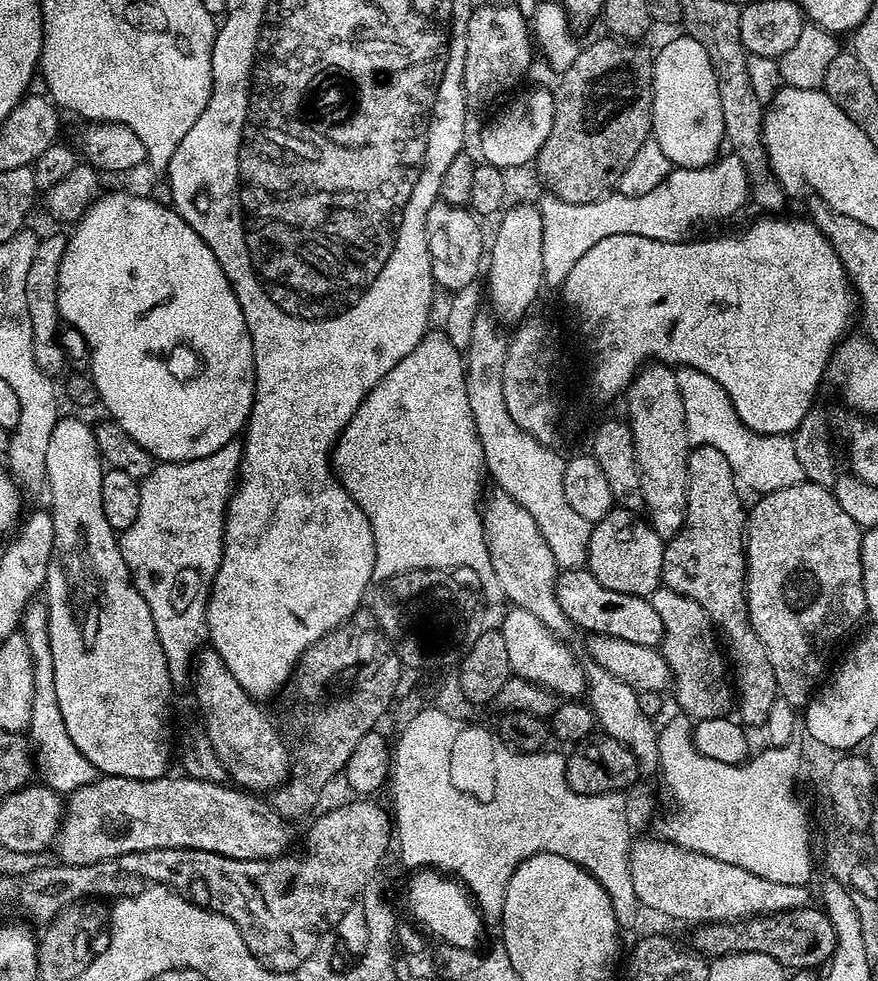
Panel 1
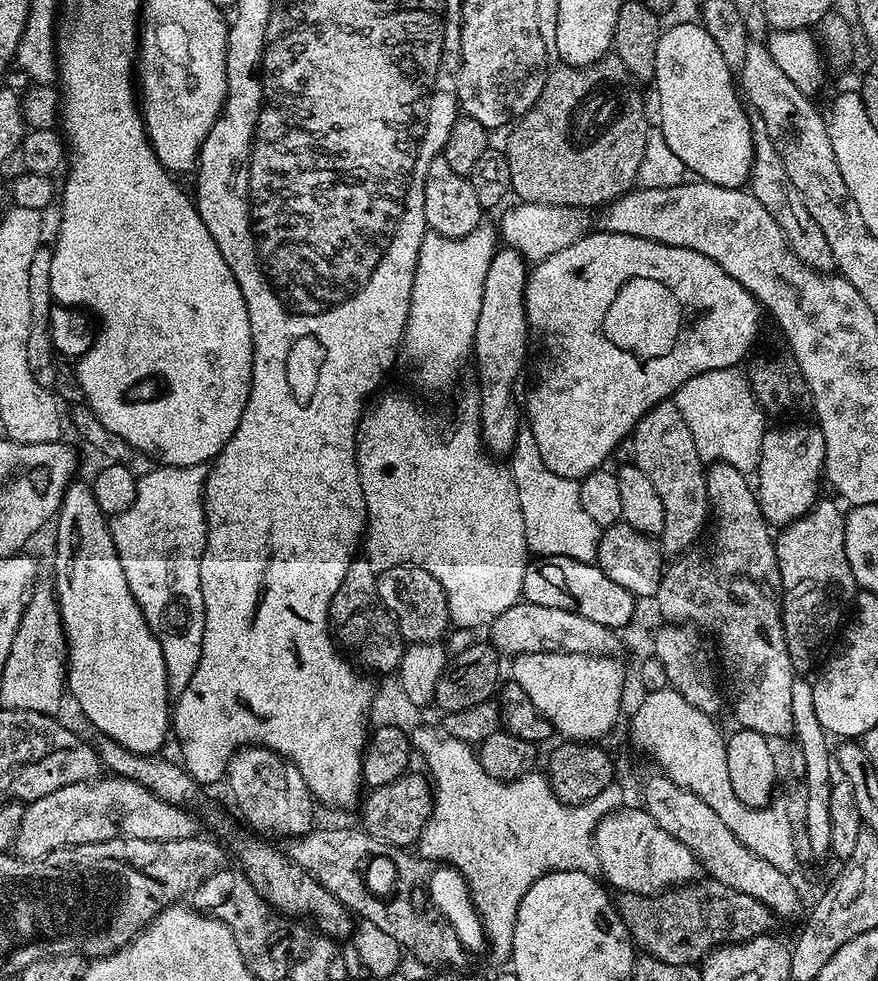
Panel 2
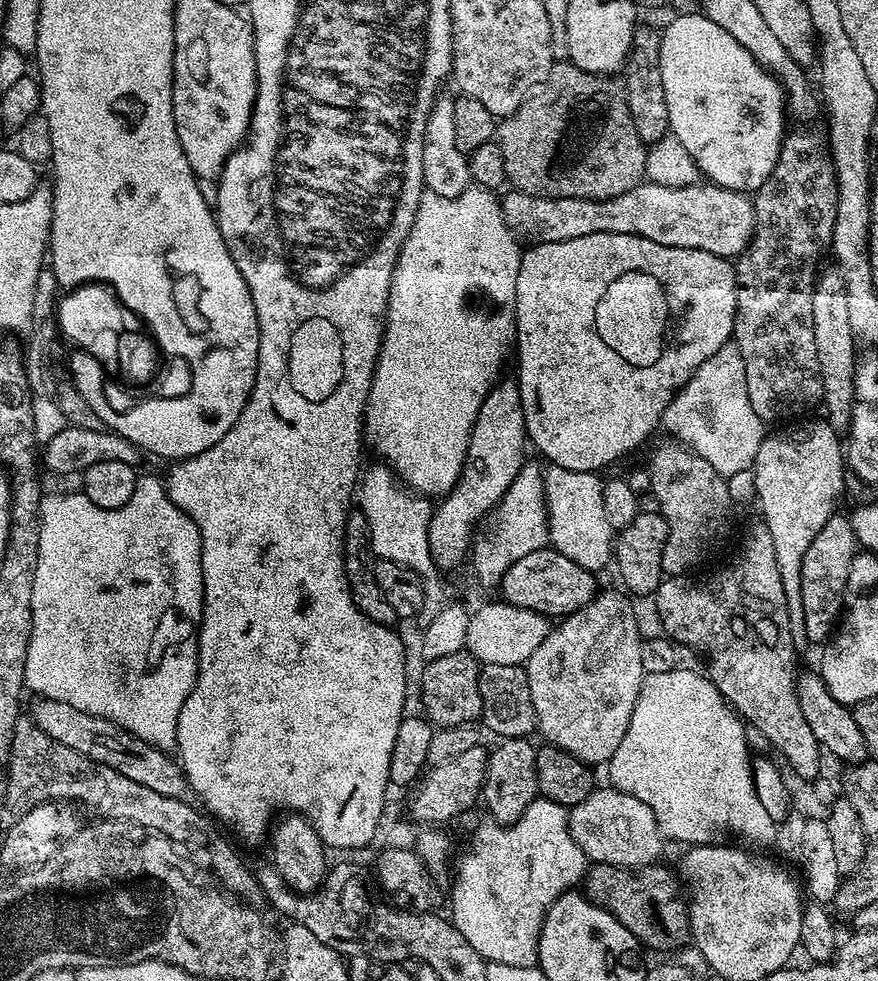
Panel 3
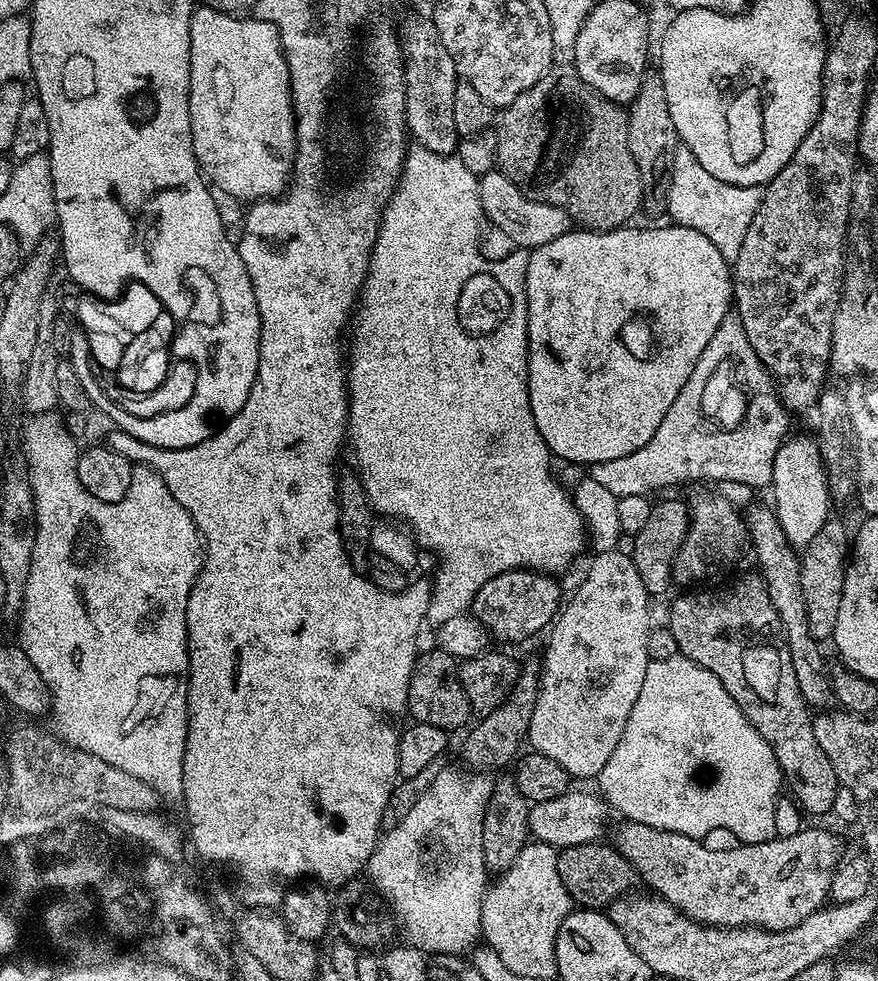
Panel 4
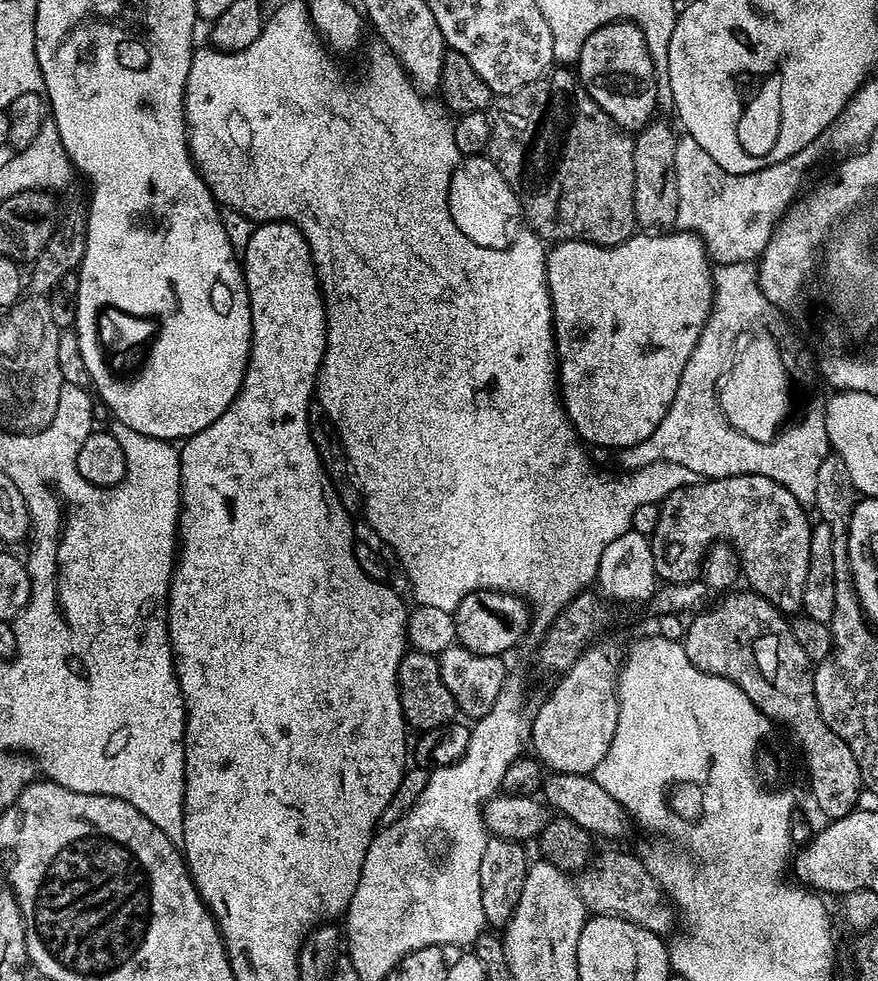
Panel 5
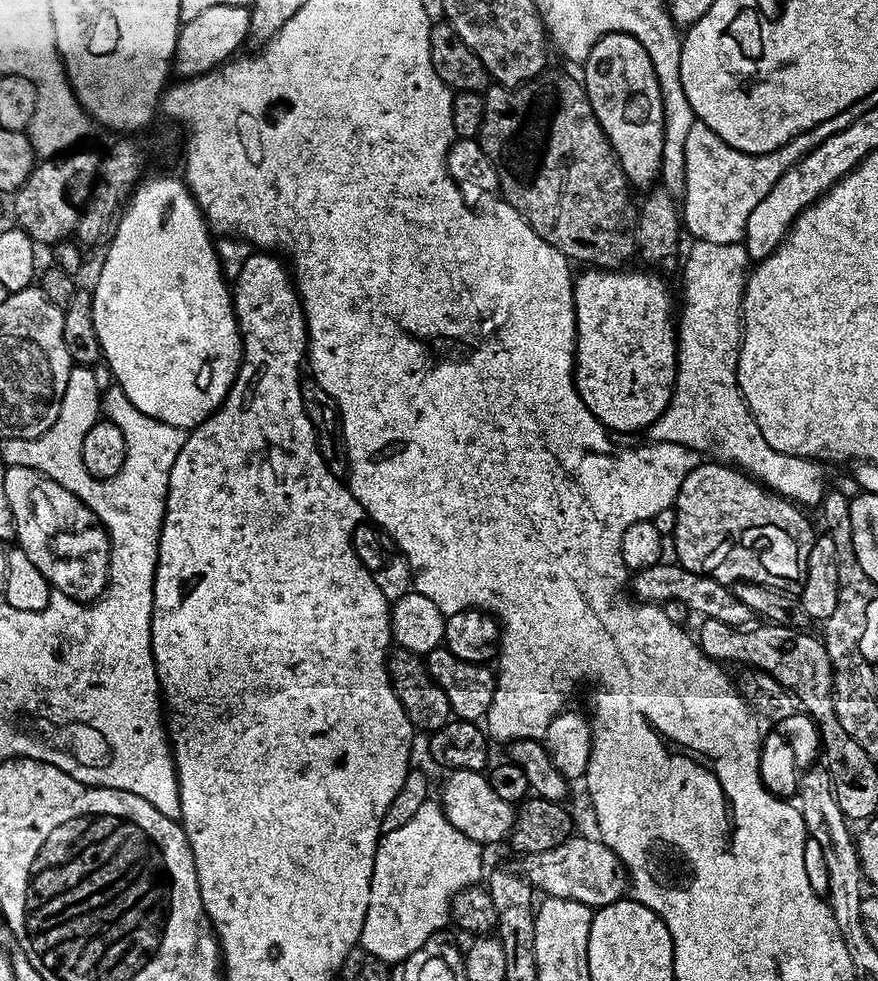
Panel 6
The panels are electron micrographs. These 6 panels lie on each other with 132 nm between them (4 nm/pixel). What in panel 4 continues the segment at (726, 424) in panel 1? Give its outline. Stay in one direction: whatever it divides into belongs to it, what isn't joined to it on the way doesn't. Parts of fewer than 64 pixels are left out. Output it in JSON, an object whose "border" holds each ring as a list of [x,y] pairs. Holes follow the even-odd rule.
{"border":[[[729,314],[718,330],[714,330],[714,338],[706,342],[702,358],[698,358],[694,370],[690,370],[690,378],[686,378],[686,386],[682,386],[678,398],[674,398],[674,406],[666,410],[666,418],[662,418],[658,430],[654,430],[654,438],[650,438],[642,450],[634,450],[634,454],[626,454],[626,458],[616,460],[614,491],[617,497],[630,498],[630,494],[651,497],[652,492],[659,488],[684,484],[687,480],[746,482],[746,486],[753,490],[767,489],[771,485],[775,452],[789,435],[790,416],[774,391],[772,378],[764,369],[764,363],[747,358],[740,364],[744,371],[742,384],[747,392],[748,409],[744,421],[737,428],[721,428],[700,409],[702,390],[706,390],[713,379],[716,367],[727,356],[738,355],[740,348],[748,348],[746,330],[742,330],[739,316]]]}

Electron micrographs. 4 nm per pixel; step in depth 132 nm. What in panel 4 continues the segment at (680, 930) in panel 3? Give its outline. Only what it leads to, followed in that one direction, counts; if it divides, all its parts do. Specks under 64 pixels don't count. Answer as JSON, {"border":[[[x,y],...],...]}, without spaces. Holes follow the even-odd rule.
{"border":[[[593,842],[559,849],[558,878],[571,894],[573,901],[584,910],[604,910],[620,897],[629,895],[638,884],[634,866],[622,858],[622,854],[611,843]]]}

